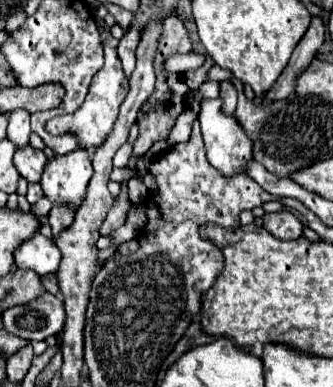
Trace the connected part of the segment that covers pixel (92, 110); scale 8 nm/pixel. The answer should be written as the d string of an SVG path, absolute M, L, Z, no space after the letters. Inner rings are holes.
M96 19L96 24L102 37L102 45L104 45L104 55L106 55L106 65L102 67L102 71L98 75L94 75L92 79L92 85L90 85L90 91L86 95L86 101L82 103L82 107L72 113L72 115L60 115L60 117L54 117L46 123L46 131L52 133L52 135L64 135L64 133L72 133L76 135L78 139L78 147L80 149L98 149L106 137L110 135L112 131L112 125L118 117L118 111L120 111L120 105L128 93L128 79L122 71L122 65L117 54L118 41L114 40L114 37L110 34L110 27L106 24L104 19Z

